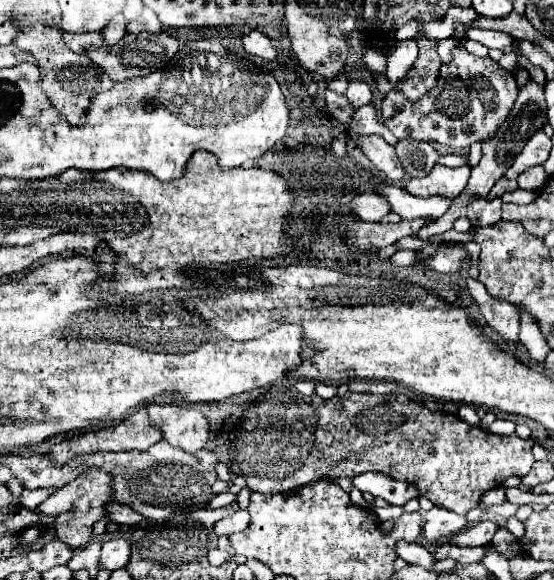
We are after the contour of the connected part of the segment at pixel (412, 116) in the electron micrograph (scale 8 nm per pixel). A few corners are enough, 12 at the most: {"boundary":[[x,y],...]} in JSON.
{"boundary":[[464,47],[420,101],[382,101],[398,139],[468,149],[518,97],[514,75]]}

